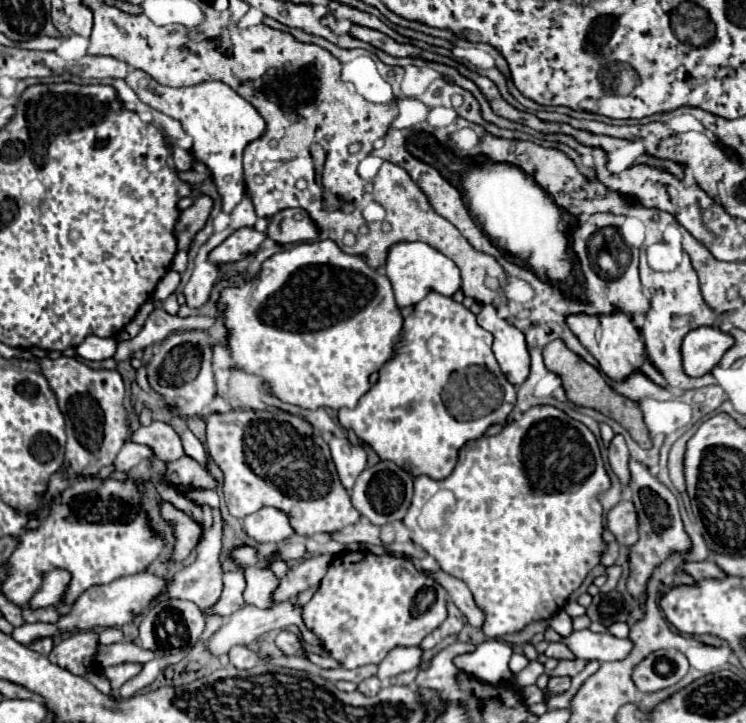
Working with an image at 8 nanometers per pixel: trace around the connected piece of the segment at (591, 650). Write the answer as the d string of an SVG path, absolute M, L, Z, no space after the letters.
M547 628L545 640L565 642L565 646L581 660L623 660L631 650L629 640L619 640L611 634L595 634L589 628L573 630L569 636L561 636L553 628Z

